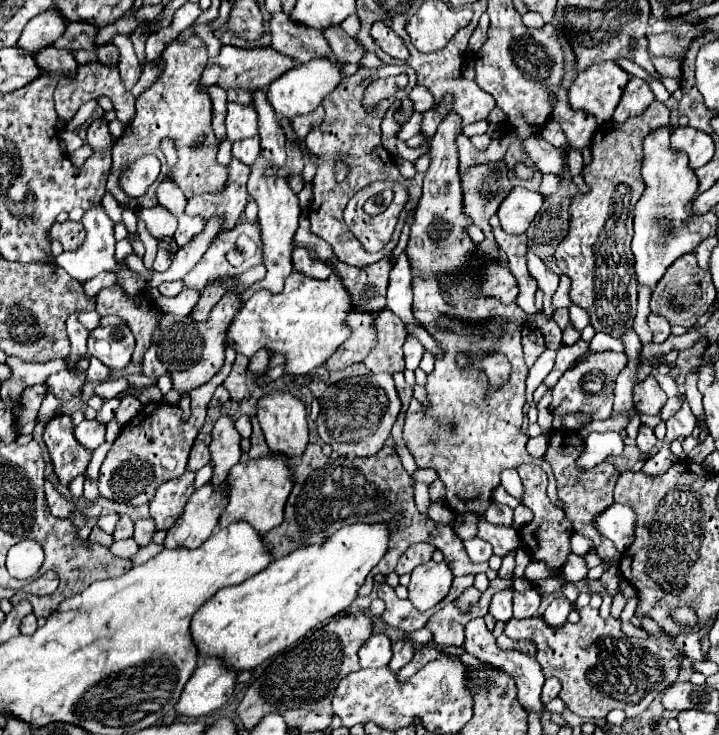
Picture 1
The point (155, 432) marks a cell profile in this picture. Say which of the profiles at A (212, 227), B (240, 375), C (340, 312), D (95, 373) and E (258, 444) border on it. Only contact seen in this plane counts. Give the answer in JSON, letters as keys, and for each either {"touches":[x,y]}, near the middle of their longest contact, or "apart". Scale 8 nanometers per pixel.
{"A":"apart","B":{"touches":[231,369]},"C":{"touches":[232,347]},"D":"apart","E":"apart"}

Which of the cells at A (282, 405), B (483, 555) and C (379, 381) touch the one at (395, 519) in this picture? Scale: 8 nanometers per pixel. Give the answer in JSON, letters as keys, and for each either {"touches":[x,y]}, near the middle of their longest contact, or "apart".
{"A":{"touches":[298,456]},"B":{"touches":[469,557]},"C":{"touches":[359,456]}}

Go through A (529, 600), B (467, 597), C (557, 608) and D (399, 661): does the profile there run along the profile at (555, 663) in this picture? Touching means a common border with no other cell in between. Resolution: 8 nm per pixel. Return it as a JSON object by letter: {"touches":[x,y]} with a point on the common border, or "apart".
{"A":{"touches":[523,618]},"B":"apart","C":{"touches":[551,623]},"D":"apart"}

